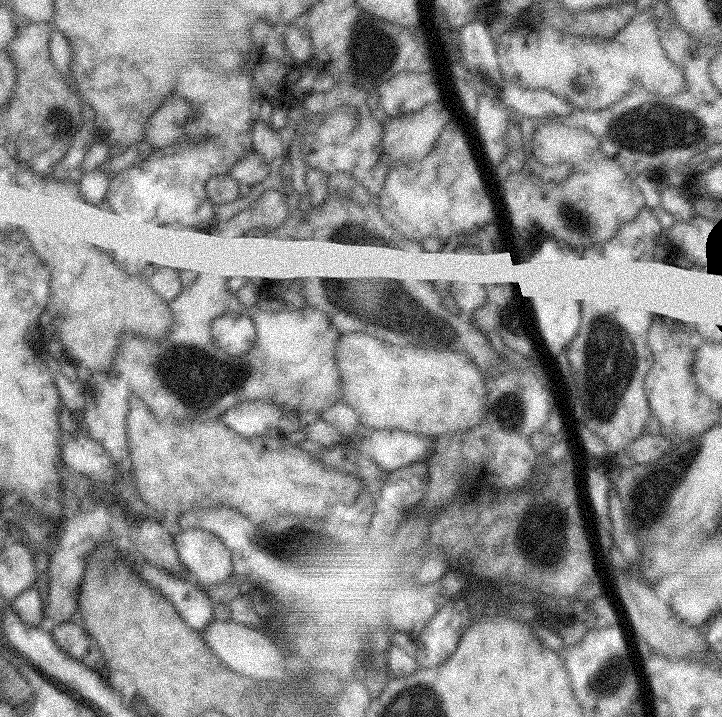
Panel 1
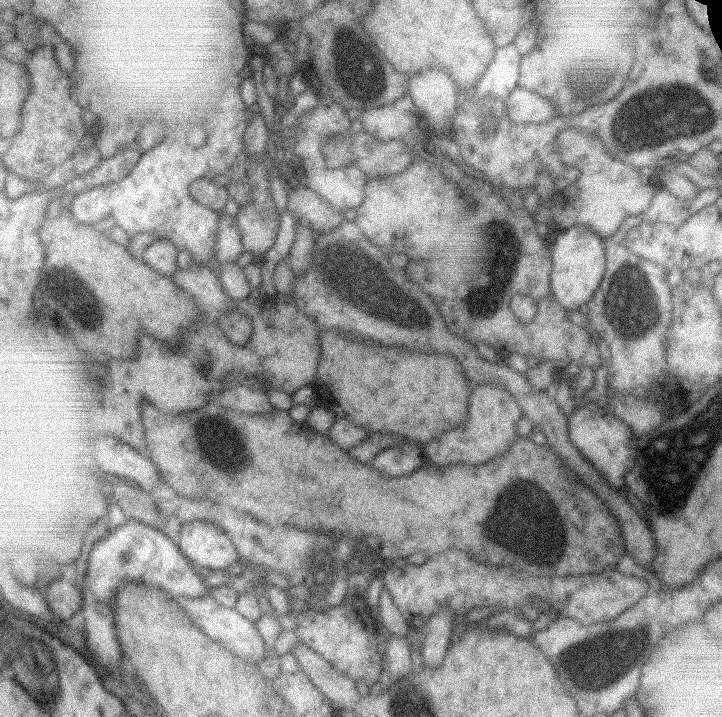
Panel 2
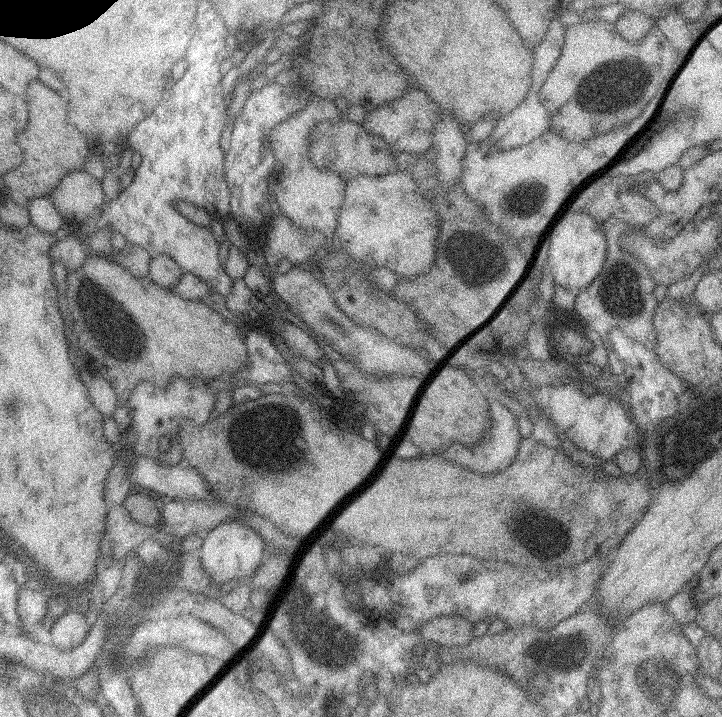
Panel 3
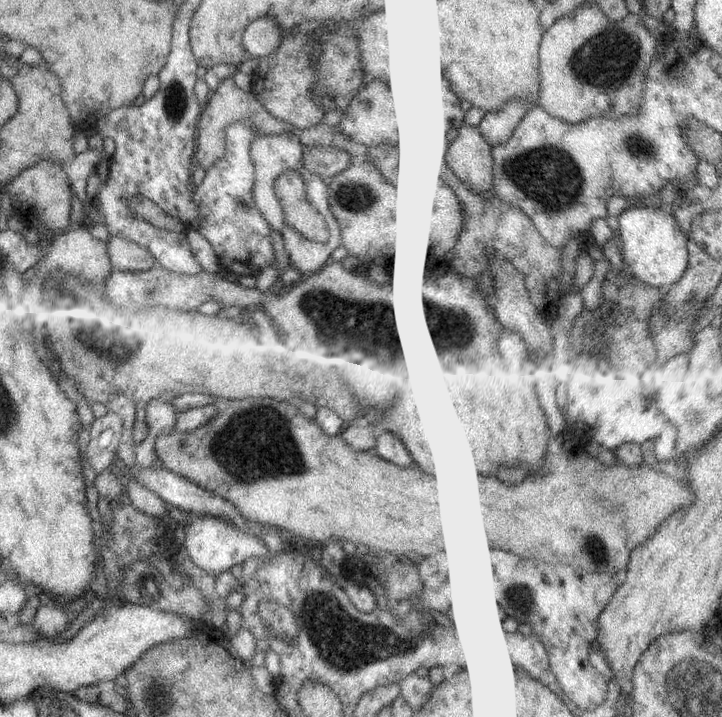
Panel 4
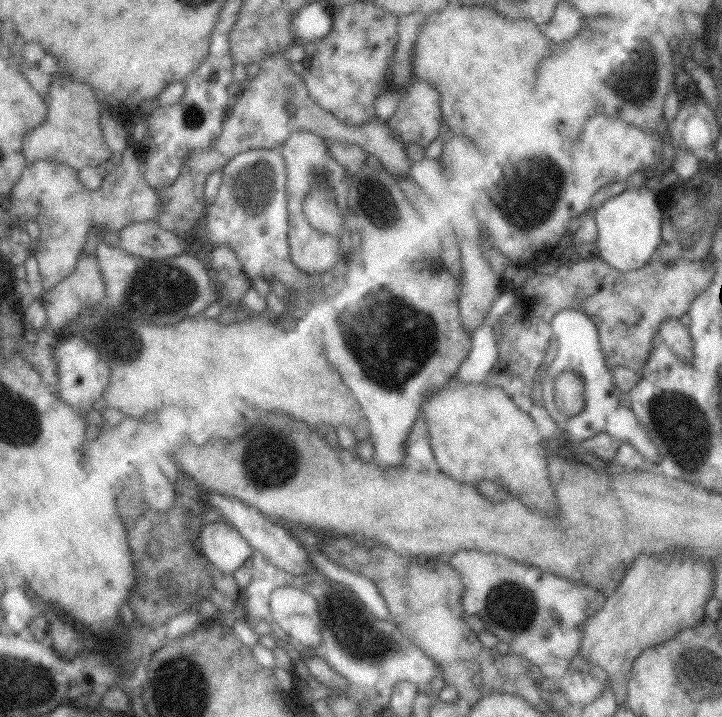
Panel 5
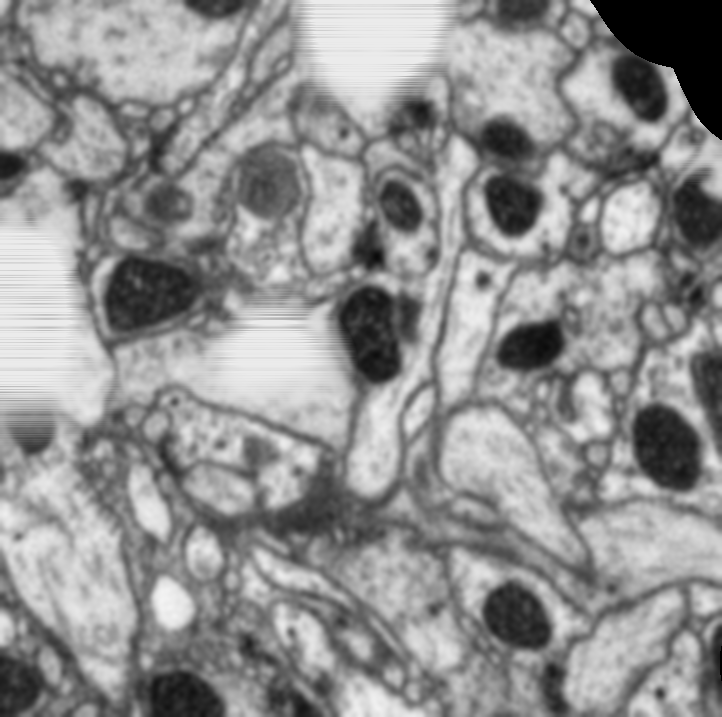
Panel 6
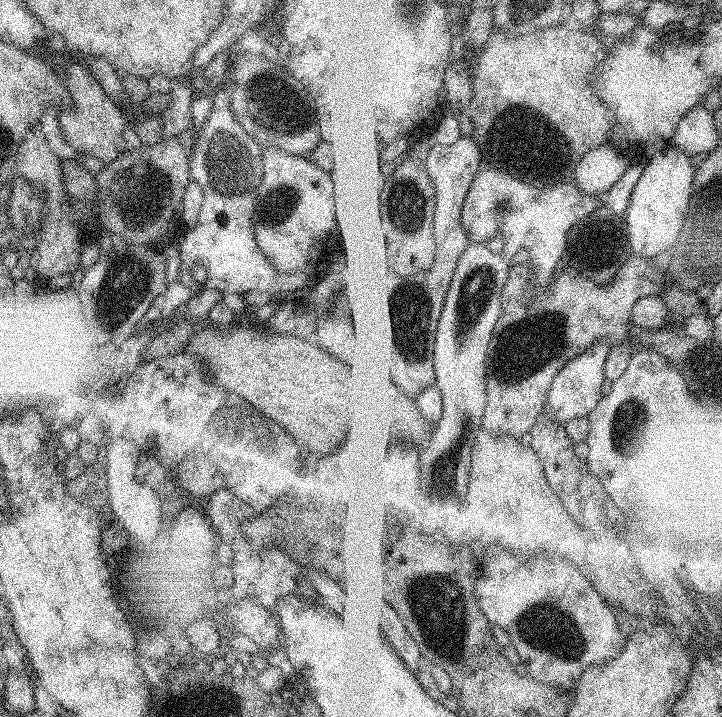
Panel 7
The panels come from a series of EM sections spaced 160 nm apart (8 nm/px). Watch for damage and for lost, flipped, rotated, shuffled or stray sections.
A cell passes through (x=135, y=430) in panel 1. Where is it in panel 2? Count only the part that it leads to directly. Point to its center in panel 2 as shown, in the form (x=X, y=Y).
(x=529, y=511)

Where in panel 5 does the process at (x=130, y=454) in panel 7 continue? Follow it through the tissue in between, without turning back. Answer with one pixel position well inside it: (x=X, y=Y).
(x=159, y=493)

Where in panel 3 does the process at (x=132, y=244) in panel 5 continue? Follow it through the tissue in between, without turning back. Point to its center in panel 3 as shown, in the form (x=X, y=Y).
(x=165, y=272)

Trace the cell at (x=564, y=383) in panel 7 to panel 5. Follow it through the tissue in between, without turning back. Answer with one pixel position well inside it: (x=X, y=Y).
(x=577, y=349)

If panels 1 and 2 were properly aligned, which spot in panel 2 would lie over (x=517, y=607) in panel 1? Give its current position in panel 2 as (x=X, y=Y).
(x=503, y=589)

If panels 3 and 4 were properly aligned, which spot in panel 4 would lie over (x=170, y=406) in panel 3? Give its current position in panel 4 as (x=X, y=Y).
(x=142, y=402)

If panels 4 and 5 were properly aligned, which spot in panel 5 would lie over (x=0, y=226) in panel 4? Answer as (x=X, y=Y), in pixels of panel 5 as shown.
(x=18, y=226)

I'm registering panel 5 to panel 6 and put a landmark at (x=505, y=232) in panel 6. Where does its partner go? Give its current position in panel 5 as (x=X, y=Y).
(x=511, y=233)

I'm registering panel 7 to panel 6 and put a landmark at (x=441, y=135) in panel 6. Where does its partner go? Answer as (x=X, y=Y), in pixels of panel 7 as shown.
(x=452, y=135)

